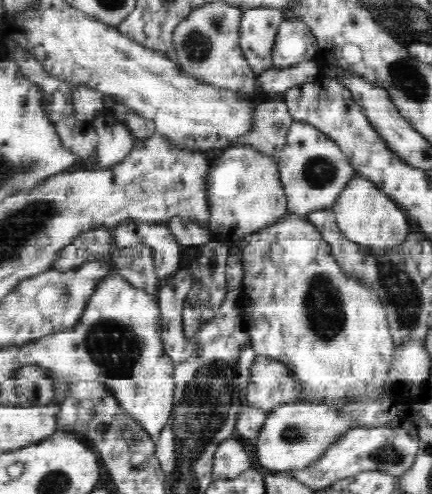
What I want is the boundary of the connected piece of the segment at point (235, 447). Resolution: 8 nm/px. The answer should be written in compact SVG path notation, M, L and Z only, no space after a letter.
M227 439L217 447L213 478L236 477L251 468L251 456L239 439Z

